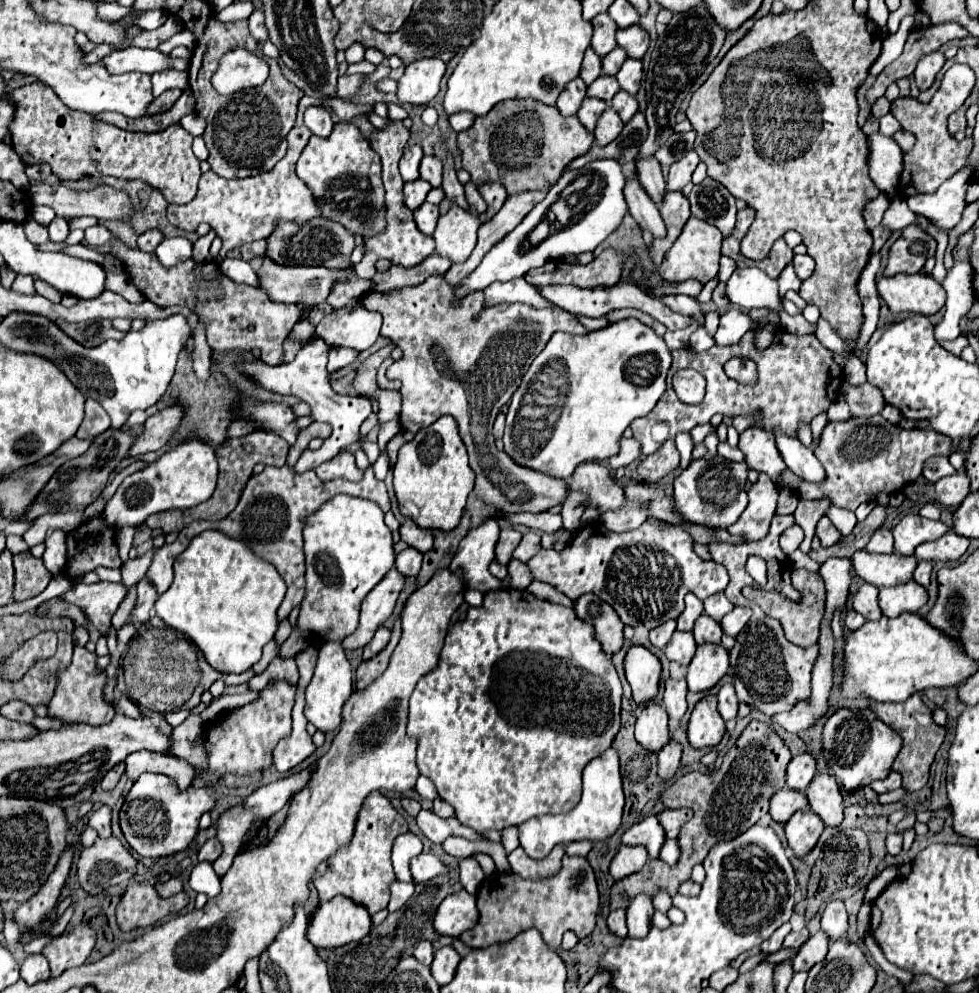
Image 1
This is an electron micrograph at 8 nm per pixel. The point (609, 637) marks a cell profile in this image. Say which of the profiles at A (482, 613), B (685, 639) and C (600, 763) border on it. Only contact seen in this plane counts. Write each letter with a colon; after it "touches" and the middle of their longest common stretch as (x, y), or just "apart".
A: touches (594, 631)
B: apart
C: apart

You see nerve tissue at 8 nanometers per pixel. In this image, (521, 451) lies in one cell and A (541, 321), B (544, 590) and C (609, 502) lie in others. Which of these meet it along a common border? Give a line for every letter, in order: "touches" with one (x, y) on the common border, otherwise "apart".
A: touches (540, 351)
B: apart
C: touches (585, 461)

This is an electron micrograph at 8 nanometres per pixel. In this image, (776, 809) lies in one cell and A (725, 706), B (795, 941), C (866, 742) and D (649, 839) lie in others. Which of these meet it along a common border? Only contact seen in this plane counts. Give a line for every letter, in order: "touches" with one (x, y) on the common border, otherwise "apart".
A: apart
B: apart
C: apart
D: apart

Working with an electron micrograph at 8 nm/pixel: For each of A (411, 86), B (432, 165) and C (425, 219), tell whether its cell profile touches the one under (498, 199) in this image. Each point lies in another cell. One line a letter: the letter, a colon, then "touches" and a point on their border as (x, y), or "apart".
A: apart
B: apart
C: apart

